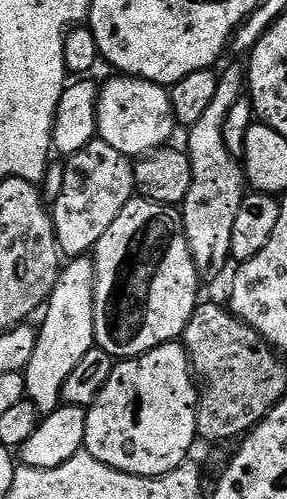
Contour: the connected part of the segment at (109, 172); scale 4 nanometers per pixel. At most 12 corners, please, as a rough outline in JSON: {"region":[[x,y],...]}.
{"region":[[94,138],[52,200],[67,260],[89,256],[135,198],[134,163]]}

